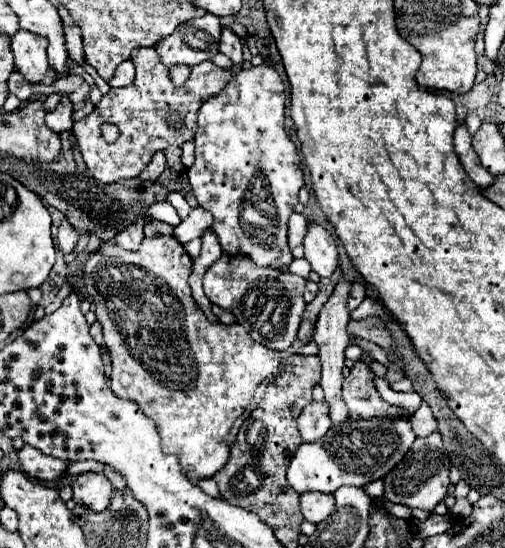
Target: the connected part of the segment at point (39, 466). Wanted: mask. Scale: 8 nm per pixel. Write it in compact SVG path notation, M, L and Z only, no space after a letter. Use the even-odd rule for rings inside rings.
M24 445L20 451L20 465L24 469L24 473L28 473L28 477L38 479L38 481L56 481L60 477L64 477L64 473L68 471L68 461L64 459L56 459L56 457L48 457L42 451Z

